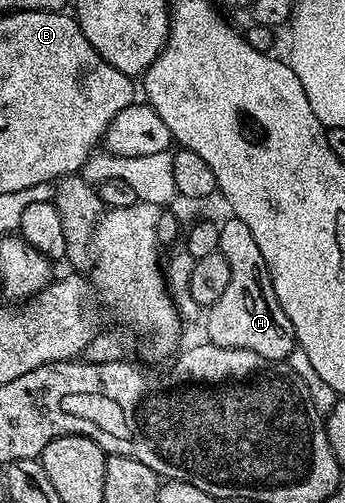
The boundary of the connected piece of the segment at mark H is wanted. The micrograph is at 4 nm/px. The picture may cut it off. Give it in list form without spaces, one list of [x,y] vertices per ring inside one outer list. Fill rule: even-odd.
[[[233,217],[221,220],[218,249],[224,253],[224,257],[228,257],[232,278],[228,280],[228,289],[224,289],[220,301],[205,312],[205,338],[218,347],[248,349],[252,353],[260,353],[260,357],[265,359],[289,360],[290,354],[296,349],[292,321],[288,321],[284,309],[280,309],[270,270],[248,225]]]

